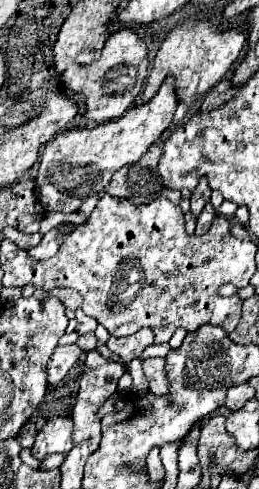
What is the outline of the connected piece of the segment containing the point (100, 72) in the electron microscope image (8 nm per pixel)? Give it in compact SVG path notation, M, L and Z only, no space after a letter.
M122 28L106 40L102 56L96 62L88 66L68 66L62 74L62 82L70 90L84 94L88 106L86 118L102 124L120 118L138 100L148 78L148 66L148 46L144 44L144 40L132 28Z

